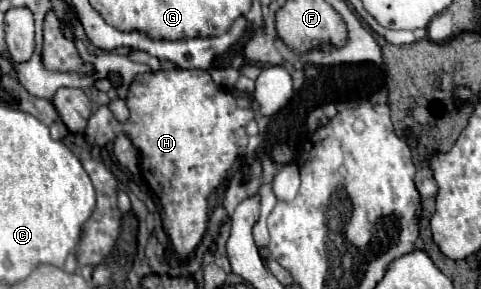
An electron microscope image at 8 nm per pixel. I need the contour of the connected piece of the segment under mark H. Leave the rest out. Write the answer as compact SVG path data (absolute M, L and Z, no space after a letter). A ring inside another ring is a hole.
M170 69L158 73L136 75L130 83L126 105L130 119L118 125L118 131L126 133L134 147L142 155L142 175L150 189L158 195L162 205L162 227L170 237L172 253L178 261L186 261L204 237L208 223L208 195L222 183L228 169L246 147L246 123L254 119L252 109L238 109L236 99L226 89L218 87L208 71L202 69Z

